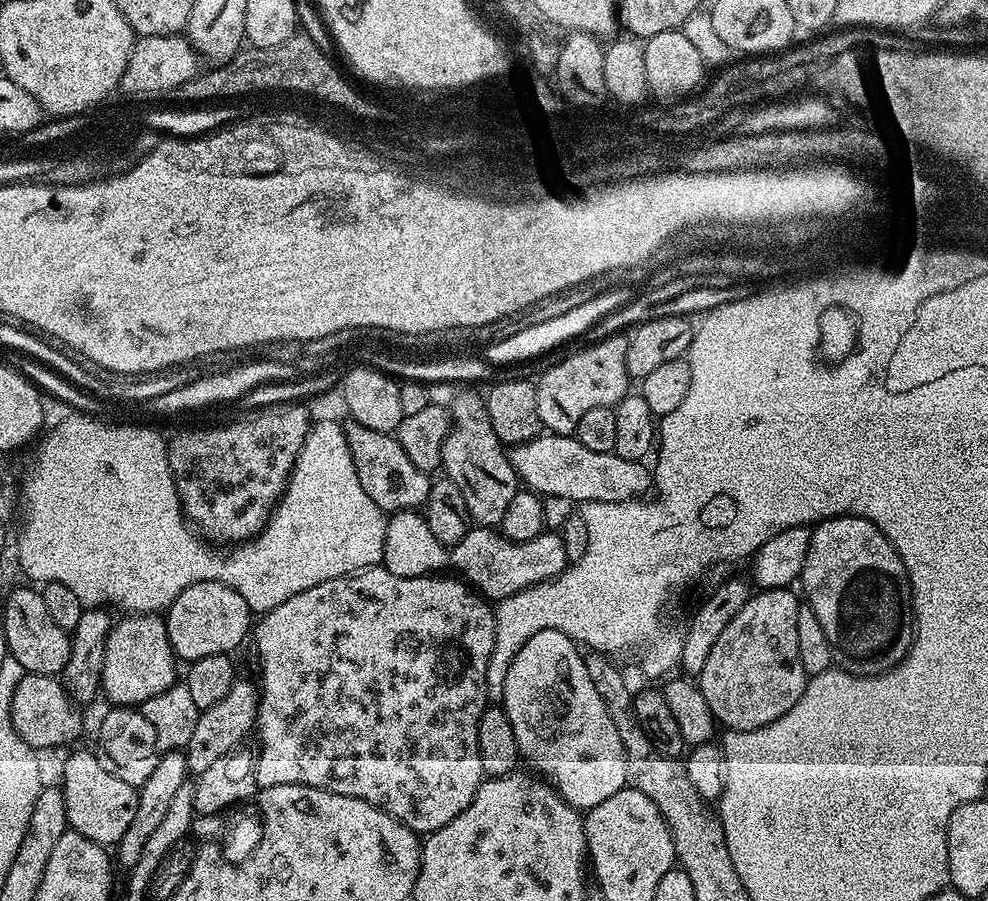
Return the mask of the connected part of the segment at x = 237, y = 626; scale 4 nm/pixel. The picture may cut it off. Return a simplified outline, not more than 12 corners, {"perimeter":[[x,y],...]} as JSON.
{"perimeter":[[217,580],[166,609],[181,660],[232,654],[250,632],[246,598]]}

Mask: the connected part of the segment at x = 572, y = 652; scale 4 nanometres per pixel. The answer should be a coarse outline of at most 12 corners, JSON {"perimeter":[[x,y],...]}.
{"perimeter":[[534,634],[502,691],[521,757],[570,807],[628,784],[575,640]]}

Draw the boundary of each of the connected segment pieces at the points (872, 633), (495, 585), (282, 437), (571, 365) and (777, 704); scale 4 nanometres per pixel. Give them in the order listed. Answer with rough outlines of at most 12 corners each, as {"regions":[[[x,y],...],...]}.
{"regions":[[[866,518],[815,525],[799,583],[839,663],[912,649],[914,593]],[[472,526],[451,545],[457,573],[505,600],[570,563],[556,530],[530,542]],[[300,402],[168,448],[209,541],[263,532],[310,431]],[[628,336],[606,337],[535,381],[537,418],[573,435],[578,418],[629,395]],[[791,587],[726,622],[698,683],[725,729],[773,724],[810,677]]]}

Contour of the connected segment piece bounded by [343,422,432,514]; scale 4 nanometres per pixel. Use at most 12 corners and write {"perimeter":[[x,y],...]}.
{"perimeter":[[343,425],[358,482],[381,512],[419,509],[432,485],[395,435]]}

